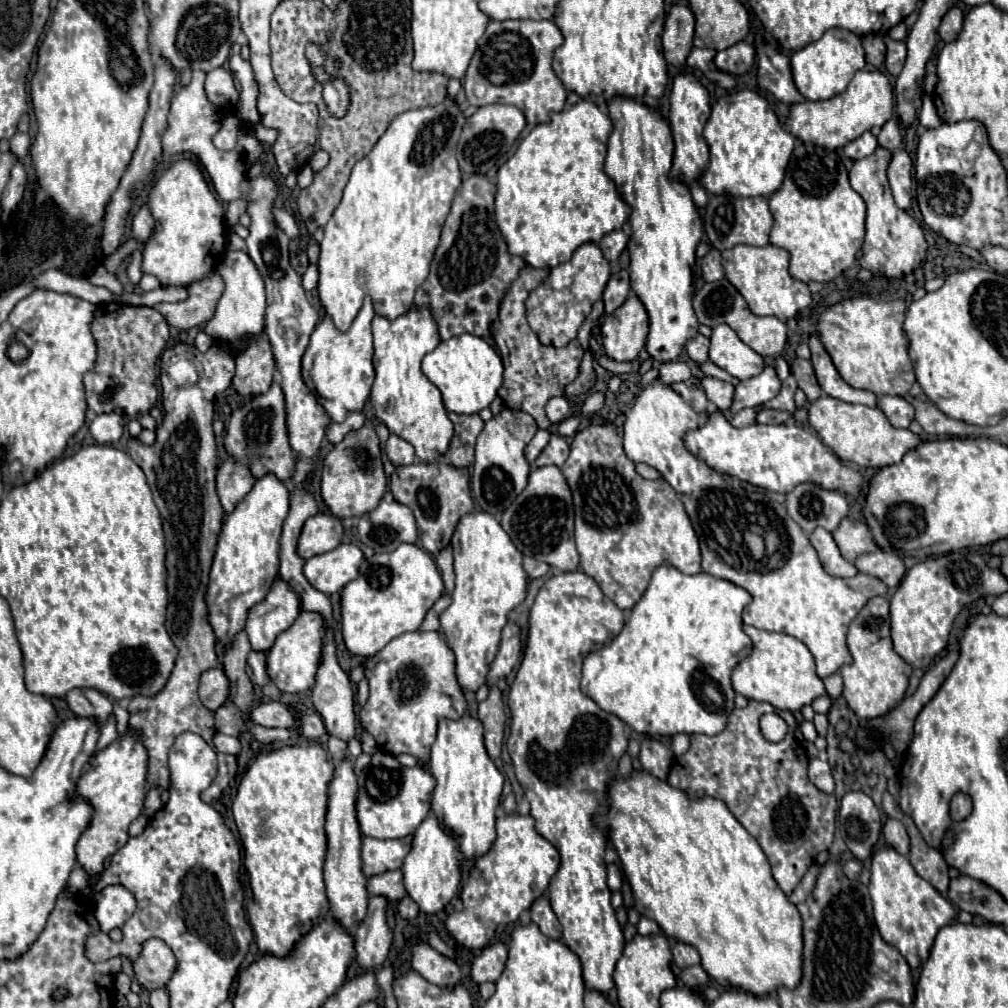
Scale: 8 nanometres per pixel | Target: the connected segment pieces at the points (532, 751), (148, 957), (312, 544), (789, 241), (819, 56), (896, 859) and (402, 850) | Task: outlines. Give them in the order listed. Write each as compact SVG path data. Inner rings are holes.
M567 571L545 581L539 595L529 609L529 629L522 654L523 661L515 675L508 694L507 707L511 709L511 737L507 741L509 755L515 765L515 775L531 803L535 829L557 847L561 865L549 883L551 907L563 927L561 941L579 955L583 965L585 987L601 995L609 993L613 983L613 969L623 951L623 933L611 907L611 891L605 883L605 845L607 835L593 825L593 817L607 811L605 791L613 777L617 777L617 761L627 751L625 725L617 715L603 711L591 697L579 689L581 663L591 653L603 647L619 627L623 627L623 611L603 595L593 577L583 571Z
M149 939L143 945L141 957L133 963L133 969L141 987L155 991L167 985L177 969L177 959L161 939Z
M317 513L309 517L303 525L299 537L299 555L309 559L311 555L321 555L323 551L335 549L343 539L343 521L329 513Z
M797 143L783 185L769 197L769 209L775 217L769 243L789 253L793 279L827 283L853 265L865 237L865 201L849 185L847 169L835 151Z
M829 29L819 41L809 43L807 47L795 51L791 55L793 81L799 93L807 101L825 101L845 91L853 75L865 67L865 55L861 47L861 39L847 29Z
M891 847L881 849L871 857L869 893L881 937L901 951L911 969L921 967L929 957L937 931L955 919L955 907L929 881L915 873L905 855L899 855Z
M407 835L403 839L387 839L379 841L373 837L361 839L361 871L365 877L373 877L385 871L399 869L403 865L405 855L411 849L413 837Z

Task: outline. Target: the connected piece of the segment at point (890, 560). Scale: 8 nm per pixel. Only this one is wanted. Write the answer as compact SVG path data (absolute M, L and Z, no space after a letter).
M877 549L871 555L861 555L855 561L855 567L857 567L859 573L877 577L889 589L895 589L905 575L905 565L903 565L901 557L895 555L895 553L883 551L883 549Z

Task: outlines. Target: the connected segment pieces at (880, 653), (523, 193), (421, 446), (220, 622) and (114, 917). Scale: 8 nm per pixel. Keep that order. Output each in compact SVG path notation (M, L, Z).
M873 597L867 601L867 605L859 611L859 615L849 625L847 645L853 655L853 663L841 667L841 677L845 683L843 697L847 705L859 717L865 717L865 719L885 715L887 711L891 711L891 707L895 707L895 703L899 703L899 699L905 697L909 677L911 677L911 665L905 663L893 651L887 597Z
M579 101L569 109L551 113L549 123L537 125L525 139L521 139L515 155L499 167L495 195L495 219L511 255L521 257L527 265L537 269L553 269L571 259L579 245L597 243L603 235L623 227L631 207L621 199L613 179L603 171L611 131L611 119L595 103Z
M411 307L393 321L381 315L375 315L373 319L373 365L377 377L371 389L371 405L375 407L377 419L383 421L391 433L409 441L423 463L437 461L439 455L447 451L453 431L439 389L421 371L421 359L439 343L437 323L429 307Z
M273 473L257 479L253 489L225 517L209 575L209 623L225 645L245 627L249 607L259 603L279 573L279 537L289 513L289 489Z
M109 885L94 897L94 915L105 933L123 923L135 911L135 897L123 885Z

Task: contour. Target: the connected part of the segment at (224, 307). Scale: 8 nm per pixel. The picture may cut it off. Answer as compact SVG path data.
M225 251L219 267L219 275L225 281L223 297L219 299L219 305L215 309L215 315L205 325L205 333L213 339L227 341L231 345L249 343L253 337L261 337L265 333L265 285L263 279L251 263L251 257L245 251Z

